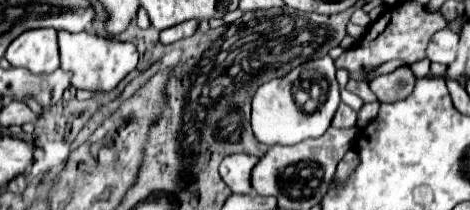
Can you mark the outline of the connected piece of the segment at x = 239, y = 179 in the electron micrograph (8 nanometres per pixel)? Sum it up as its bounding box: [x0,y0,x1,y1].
[219,154,259,194]

